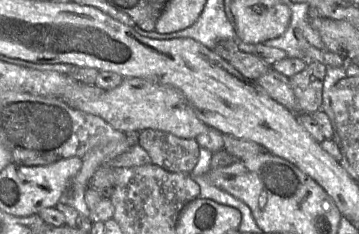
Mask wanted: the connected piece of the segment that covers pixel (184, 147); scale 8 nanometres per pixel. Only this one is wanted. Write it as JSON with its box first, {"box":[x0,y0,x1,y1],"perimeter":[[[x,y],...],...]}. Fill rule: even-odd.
{"box":[138,129,200,173],"perimeter":[[[144,129],[138,134],[138,144],[147,151],[152,164],[170,172],[191,173],[200,157],[196,139],[184,139],[166,131]]]}

